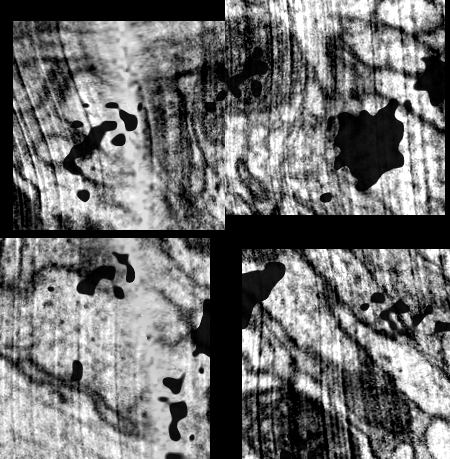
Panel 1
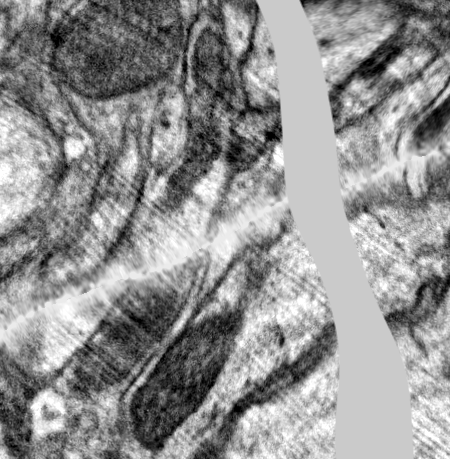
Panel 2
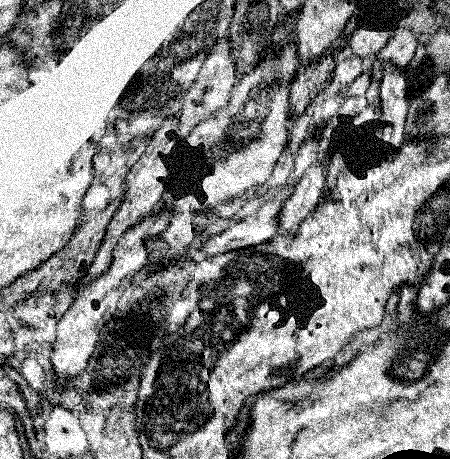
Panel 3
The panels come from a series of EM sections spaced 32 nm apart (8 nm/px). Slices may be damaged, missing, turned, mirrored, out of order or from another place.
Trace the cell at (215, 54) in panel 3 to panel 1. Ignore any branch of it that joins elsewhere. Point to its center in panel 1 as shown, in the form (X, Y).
(218, 200)

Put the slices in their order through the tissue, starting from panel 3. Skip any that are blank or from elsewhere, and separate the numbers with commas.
3, 2, 1

